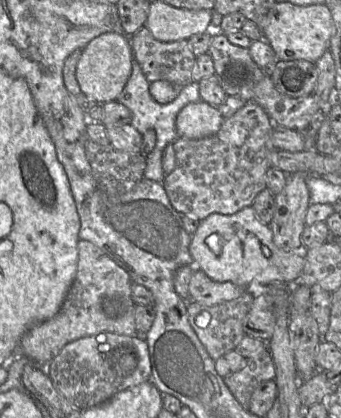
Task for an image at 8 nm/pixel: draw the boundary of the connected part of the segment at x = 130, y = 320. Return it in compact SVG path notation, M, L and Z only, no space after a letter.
M80 239L77 247L77 273L59 312L51 319L34 324L21 338L19 351L38 365L47 366L66 344L83 337L100 332L138 334L131 296L133 281L128 272L87 240Z

